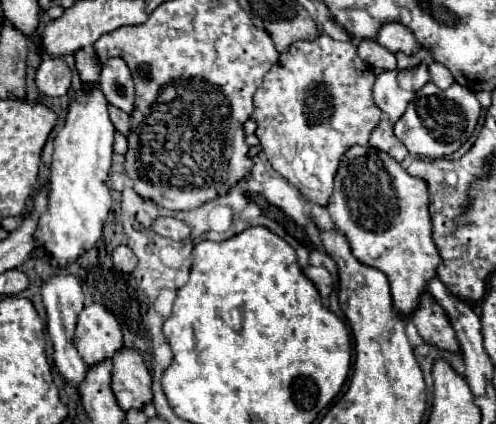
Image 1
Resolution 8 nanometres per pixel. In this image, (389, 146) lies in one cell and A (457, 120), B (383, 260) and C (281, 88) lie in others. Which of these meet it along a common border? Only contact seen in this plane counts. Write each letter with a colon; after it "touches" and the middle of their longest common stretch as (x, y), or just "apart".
A: touches (399, 139)
B: touches (384, 153)
C: touches (374, 129)

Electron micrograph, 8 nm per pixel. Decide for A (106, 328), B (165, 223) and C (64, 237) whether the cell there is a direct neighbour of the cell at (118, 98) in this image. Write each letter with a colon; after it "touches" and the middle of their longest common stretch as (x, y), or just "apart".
A: apart
B: apart
C: touches (103, 94)

